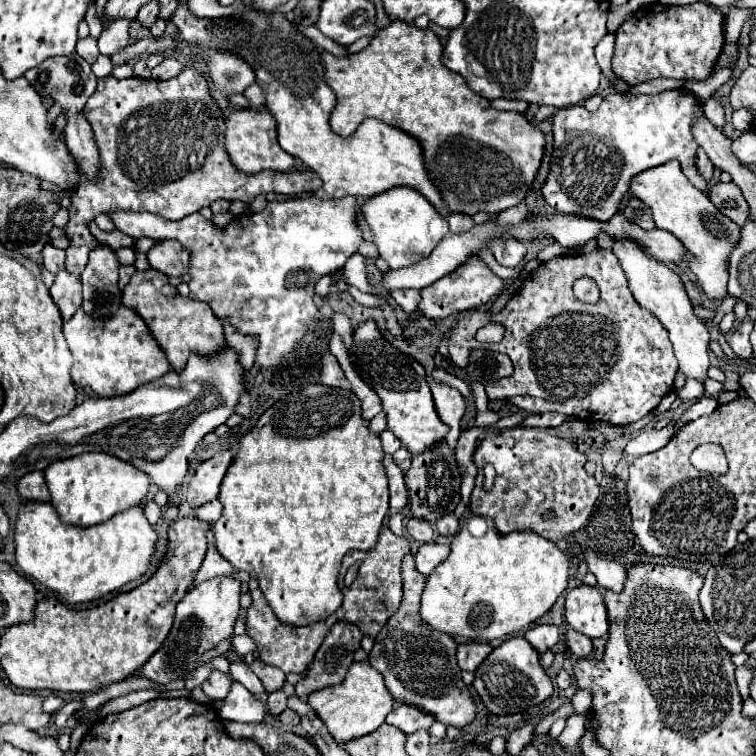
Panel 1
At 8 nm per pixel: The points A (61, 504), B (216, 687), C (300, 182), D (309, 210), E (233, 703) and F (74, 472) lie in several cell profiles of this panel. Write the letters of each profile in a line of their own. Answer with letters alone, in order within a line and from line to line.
A F
B
C
D
E

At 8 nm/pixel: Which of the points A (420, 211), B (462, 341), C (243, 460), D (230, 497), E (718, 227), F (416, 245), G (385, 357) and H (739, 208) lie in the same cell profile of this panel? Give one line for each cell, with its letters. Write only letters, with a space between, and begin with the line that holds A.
A F
B
C D
E
G
H

